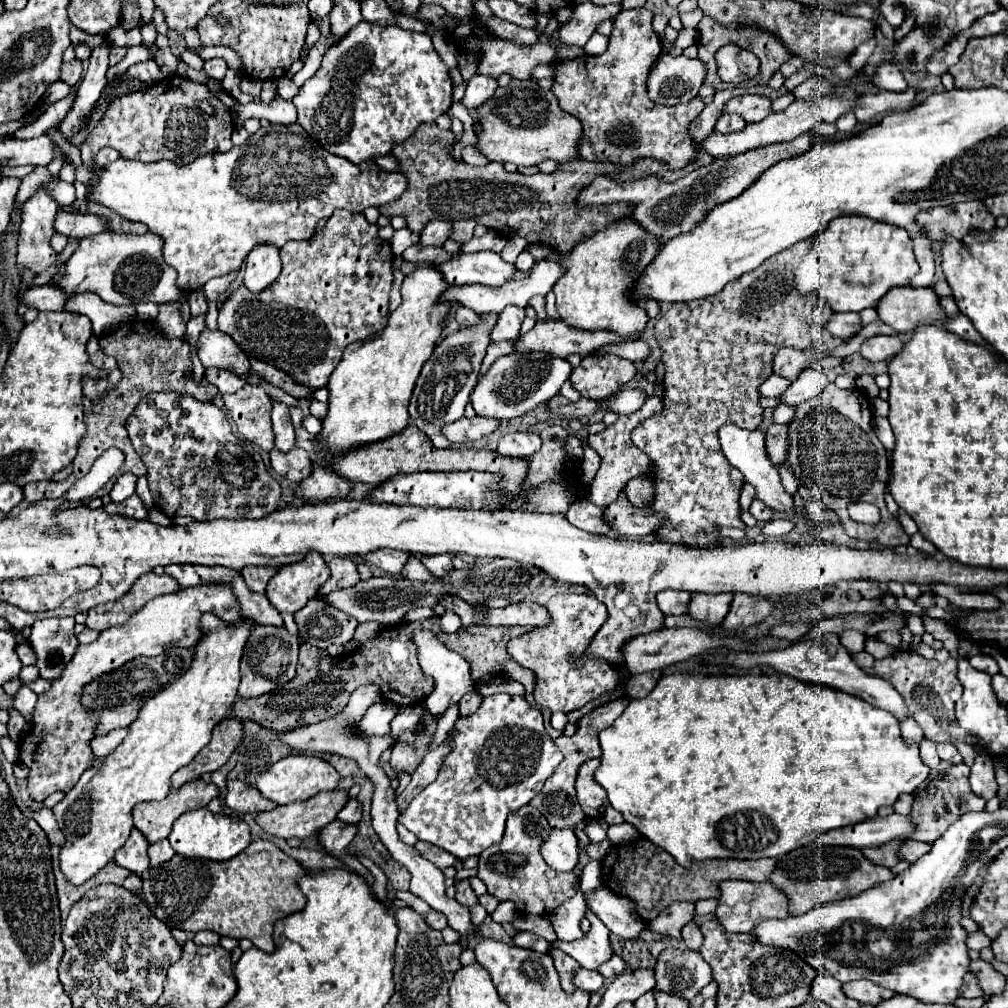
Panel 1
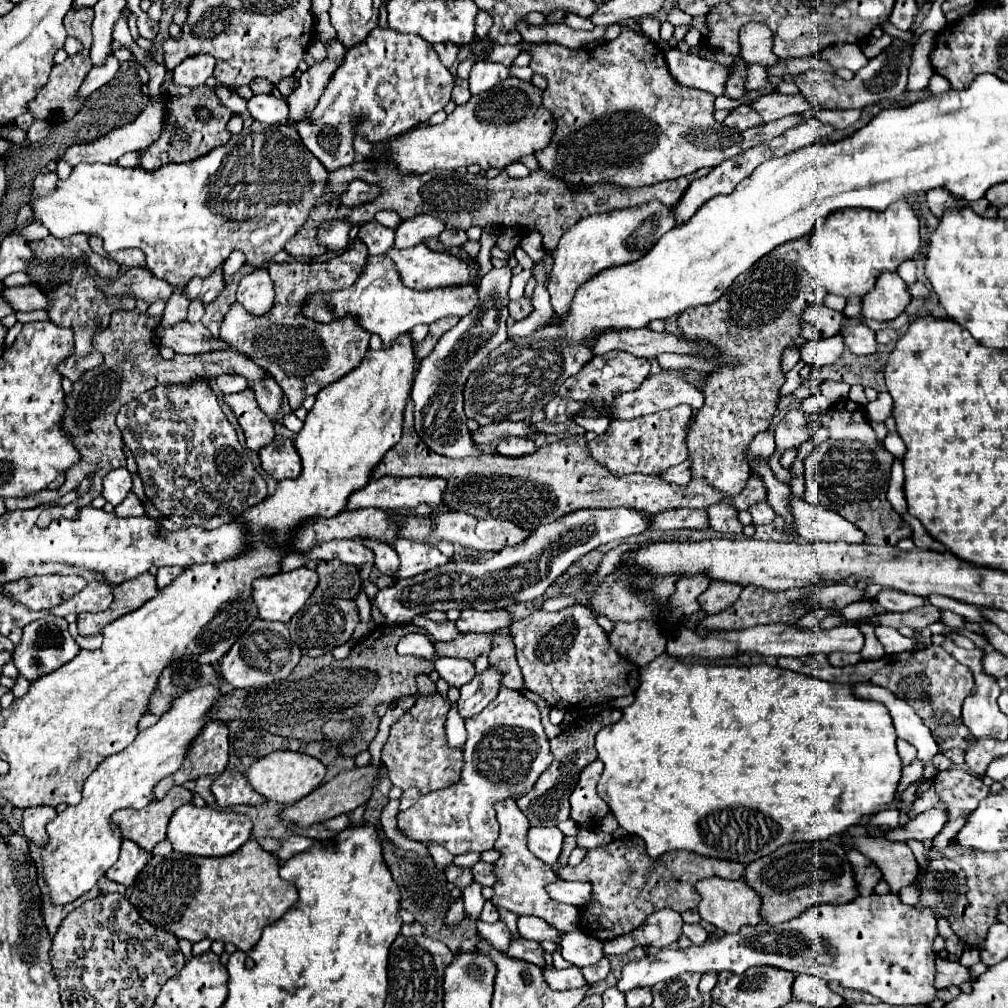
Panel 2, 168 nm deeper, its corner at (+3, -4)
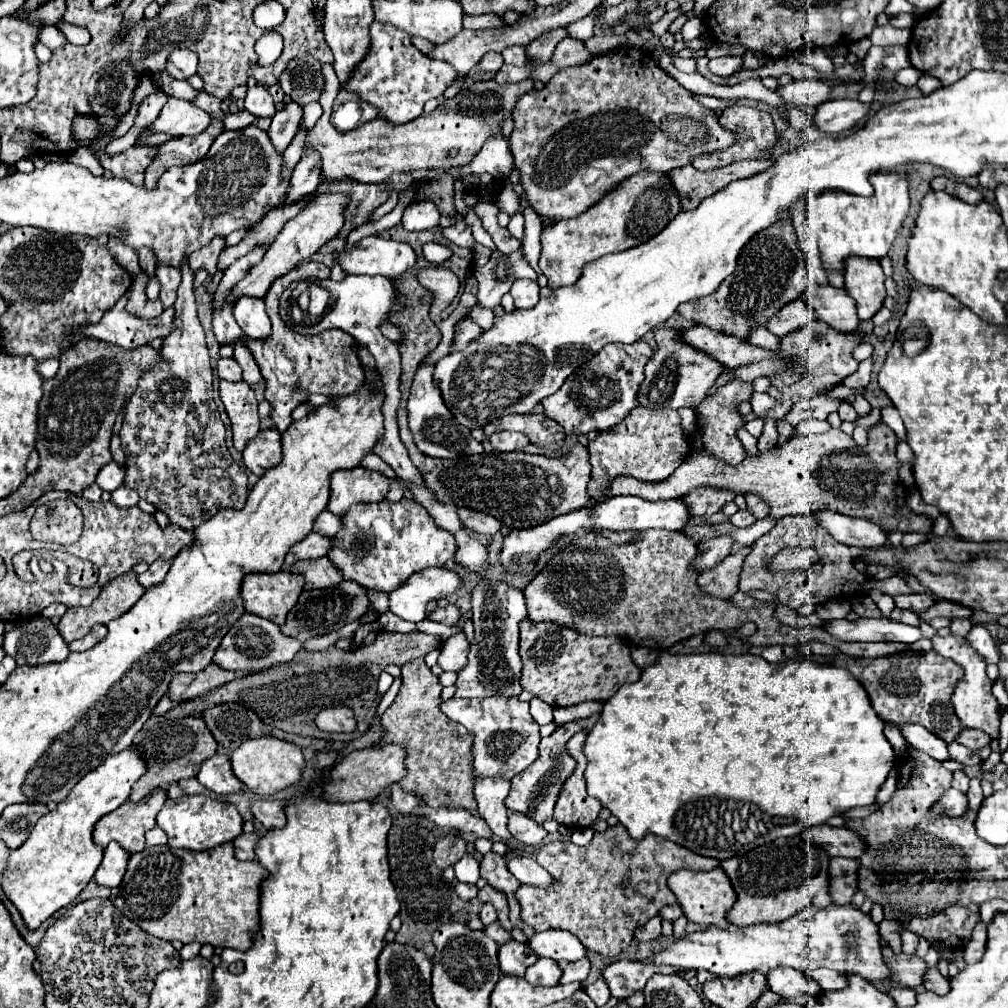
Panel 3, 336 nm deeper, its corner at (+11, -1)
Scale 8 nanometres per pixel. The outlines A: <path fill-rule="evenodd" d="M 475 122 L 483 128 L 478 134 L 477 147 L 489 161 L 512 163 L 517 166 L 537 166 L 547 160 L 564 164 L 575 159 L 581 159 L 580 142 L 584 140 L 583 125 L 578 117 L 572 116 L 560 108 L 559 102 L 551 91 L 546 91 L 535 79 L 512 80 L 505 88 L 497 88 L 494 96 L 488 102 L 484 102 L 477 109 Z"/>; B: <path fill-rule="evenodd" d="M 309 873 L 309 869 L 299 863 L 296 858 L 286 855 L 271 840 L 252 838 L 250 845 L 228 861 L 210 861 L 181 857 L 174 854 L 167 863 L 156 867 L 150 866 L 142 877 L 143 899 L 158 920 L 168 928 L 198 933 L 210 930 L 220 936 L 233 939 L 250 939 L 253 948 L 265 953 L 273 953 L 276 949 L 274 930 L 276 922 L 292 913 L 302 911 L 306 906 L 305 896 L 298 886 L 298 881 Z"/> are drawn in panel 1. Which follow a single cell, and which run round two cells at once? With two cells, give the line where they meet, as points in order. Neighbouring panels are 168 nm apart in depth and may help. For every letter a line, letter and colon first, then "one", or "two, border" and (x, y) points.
A: one
B: one

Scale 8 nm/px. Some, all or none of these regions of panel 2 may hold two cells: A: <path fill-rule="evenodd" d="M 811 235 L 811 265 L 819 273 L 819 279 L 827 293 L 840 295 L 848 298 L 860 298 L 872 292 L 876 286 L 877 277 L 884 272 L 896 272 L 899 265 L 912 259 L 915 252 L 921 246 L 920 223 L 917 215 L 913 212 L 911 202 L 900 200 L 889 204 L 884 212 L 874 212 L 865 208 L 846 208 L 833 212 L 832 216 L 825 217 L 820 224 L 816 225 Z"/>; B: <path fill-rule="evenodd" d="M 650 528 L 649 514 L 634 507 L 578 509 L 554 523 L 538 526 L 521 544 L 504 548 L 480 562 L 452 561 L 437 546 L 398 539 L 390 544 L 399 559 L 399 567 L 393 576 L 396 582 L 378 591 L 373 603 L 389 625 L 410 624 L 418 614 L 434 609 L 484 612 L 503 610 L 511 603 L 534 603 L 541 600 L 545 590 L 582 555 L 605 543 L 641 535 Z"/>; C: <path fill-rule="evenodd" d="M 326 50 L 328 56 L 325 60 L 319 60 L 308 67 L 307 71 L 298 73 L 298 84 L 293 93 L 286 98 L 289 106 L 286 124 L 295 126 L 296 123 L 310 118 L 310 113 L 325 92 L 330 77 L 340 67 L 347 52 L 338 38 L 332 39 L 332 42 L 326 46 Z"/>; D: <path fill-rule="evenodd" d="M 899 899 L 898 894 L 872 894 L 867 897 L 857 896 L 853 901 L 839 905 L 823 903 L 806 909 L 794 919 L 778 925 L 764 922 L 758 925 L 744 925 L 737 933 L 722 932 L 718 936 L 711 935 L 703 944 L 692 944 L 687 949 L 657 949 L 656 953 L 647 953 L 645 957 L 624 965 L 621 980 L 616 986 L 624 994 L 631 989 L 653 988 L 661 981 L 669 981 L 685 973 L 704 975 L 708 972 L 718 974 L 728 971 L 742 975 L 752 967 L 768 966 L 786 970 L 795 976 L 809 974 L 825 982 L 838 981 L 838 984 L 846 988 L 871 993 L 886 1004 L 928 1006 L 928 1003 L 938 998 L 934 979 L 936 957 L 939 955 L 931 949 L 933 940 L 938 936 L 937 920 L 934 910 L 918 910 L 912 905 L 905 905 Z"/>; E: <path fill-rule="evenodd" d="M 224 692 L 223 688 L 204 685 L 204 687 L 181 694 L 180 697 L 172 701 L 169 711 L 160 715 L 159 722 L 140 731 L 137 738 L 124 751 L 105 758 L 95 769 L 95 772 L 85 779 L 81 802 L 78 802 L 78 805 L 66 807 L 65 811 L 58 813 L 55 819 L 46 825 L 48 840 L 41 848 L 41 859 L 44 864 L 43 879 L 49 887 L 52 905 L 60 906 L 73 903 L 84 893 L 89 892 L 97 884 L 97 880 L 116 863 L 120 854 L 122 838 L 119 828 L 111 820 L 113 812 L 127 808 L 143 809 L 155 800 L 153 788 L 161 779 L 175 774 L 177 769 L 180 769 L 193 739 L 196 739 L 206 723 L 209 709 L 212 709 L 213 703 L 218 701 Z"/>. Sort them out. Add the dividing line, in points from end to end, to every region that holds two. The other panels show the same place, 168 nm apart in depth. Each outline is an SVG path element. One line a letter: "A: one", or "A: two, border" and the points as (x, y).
A: one
B: two, border (449, 559), (445, 564), (420, 572), (414, 576), (396, 580)
C: one
D: one
E: one

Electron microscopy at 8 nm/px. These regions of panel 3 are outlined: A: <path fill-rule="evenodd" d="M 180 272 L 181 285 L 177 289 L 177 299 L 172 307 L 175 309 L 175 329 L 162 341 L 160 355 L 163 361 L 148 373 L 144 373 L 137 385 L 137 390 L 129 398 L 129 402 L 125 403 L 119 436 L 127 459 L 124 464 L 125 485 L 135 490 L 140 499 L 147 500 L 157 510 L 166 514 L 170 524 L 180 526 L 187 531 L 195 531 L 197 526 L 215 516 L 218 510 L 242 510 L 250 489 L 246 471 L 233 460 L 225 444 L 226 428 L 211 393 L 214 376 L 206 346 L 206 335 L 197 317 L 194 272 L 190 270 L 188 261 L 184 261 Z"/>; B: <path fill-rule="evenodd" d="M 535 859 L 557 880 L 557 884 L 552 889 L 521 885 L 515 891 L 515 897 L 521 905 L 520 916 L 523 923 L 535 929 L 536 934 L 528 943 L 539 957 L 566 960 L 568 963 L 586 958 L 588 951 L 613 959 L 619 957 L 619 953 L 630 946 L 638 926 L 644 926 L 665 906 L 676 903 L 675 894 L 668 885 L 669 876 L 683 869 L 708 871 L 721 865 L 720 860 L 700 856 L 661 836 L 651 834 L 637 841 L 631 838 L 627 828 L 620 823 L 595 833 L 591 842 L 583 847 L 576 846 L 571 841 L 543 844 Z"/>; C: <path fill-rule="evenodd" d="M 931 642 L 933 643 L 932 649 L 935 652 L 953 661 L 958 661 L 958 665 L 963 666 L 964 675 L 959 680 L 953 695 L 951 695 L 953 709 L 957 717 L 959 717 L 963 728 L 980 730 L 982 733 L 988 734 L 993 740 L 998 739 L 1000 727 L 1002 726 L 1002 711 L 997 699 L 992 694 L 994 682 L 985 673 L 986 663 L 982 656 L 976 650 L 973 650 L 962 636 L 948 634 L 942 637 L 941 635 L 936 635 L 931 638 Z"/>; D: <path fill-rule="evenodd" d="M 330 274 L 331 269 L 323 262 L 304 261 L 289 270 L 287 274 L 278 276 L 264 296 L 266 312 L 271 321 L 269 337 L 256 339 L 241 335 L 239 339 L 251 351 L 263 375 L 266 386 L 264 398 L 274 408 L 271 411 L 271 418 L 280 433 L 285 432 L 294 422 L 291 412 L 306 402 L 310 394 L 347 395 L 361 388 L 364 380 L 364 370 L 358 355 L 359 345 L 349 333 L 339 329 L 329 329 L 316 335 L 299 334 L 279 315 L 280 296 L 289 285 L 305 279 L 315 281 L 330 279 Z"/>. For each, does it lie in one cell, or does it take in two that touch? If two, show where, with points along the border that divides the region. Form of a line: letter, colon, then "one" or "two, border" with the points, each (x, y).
A: one
B: two, border (535, 932), (549, 928), (567, 929), (588, 950)
C: one
D: one

